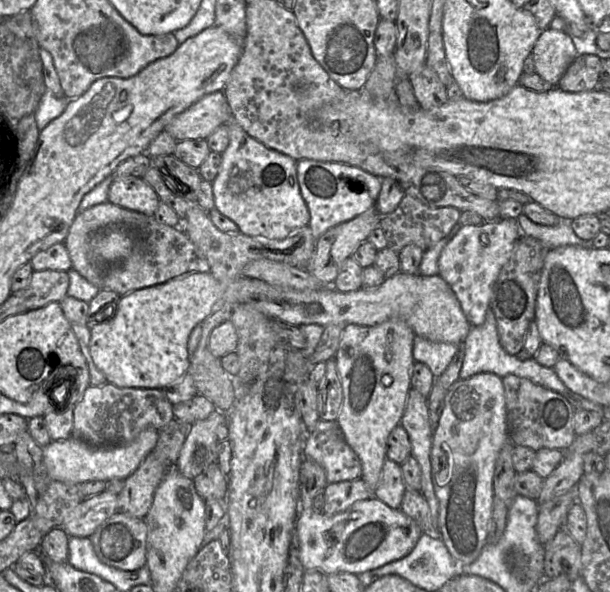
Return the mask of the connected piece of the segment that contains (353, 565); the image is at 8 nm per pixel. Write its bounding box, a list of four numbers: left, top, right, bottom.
[296,458,423,575]

